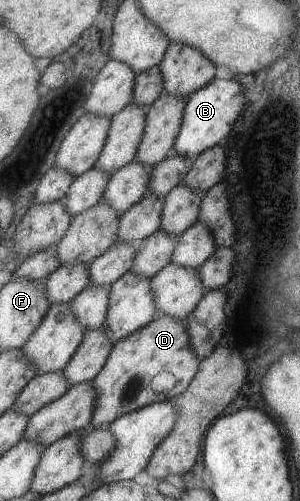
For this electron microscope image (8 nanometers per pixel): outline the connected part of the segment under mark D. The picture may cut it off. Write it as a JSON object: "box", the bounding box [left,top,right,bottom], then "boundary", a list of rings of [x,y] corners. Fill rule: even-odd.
{"box":[90,313,199,427],"boundary":[[[158,313],[148,324],[145,324],[145,327],[116,341],[101,371],[98,371],[91,381],[95,389],[95,403],[93,403],[90,427],[107,426],[126,413],[147,407],[151,403],[169,401],[185,391],[197,373],[197,365],[199,365],[199,360],[193,355],[193,349],[189,347],[187,339],[189,337],[185,331],[185,321],[169,319],[167,315]],[[161,371],[167,371],[175,379],[173,387],[165,394],[155,393],[151,389],[151,379]]]}

